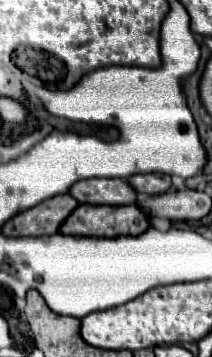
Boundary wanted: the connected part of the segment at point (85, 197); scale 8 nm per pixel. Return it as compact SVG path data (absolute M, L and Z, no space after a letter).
M92 178L76 182L70 194L79 204L122 206L136 202L136 192L130 188L128 180L120 178Z

